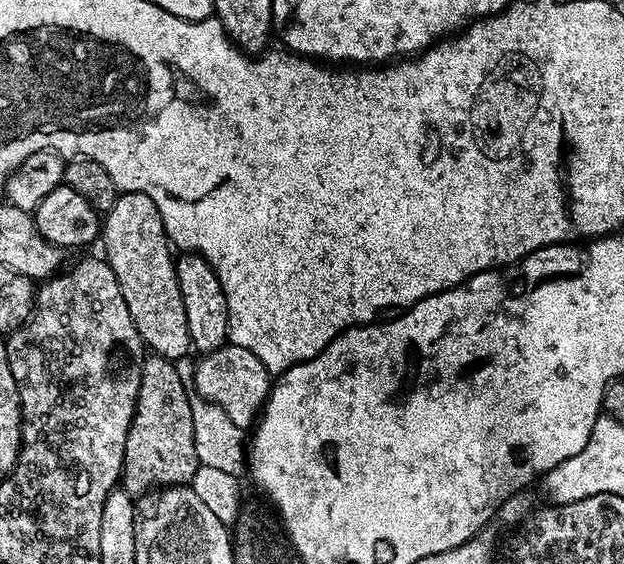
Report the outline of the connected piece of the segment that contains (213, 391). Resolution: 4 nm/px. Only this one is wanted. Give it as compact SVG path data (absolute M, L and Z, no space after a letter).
M226 343L196 362L191 385L198 398L219 406L231 423L245 431L256 422L259 411L265 407L271 388L271 374L262 361L247 351L247 347Z

